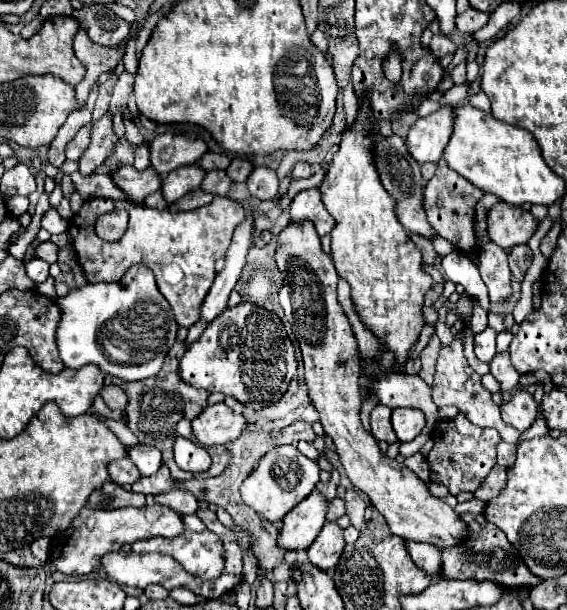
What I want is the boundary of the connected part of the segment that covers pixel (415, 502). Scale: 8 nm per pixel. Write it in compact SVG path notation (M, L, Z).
M310 222L290 224L280 232L276 264L284 274L284 286L278 296L302 350L308 396L320 416L326 436L330 436L336 446L350 482L370 498L372 506L388 522L392 534L404 540L430 542L438 548L462 542L462 538L466 538L466 524L460 516L446 502L432 496L428 484L422 482L410 468L394 458L388 458L386 454L380 454L376 438L364 430L360 422L360 352L352 326L336 298L338 274L332 258L322 250L320 238Z

